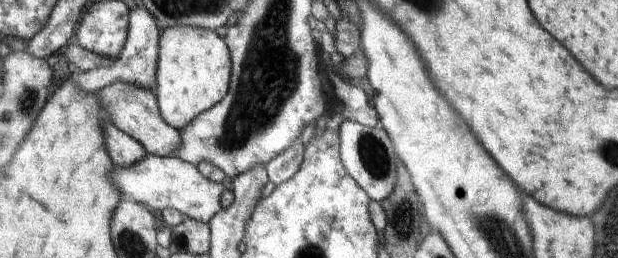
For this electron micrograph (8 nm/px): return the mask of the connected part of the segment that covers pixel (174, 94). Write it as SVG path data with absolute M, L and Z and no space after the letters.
M175 26L160 31L154 92L161 115L169 125L182 130L193 119L225 99L230 87L230 49L216 31L197 26Z

